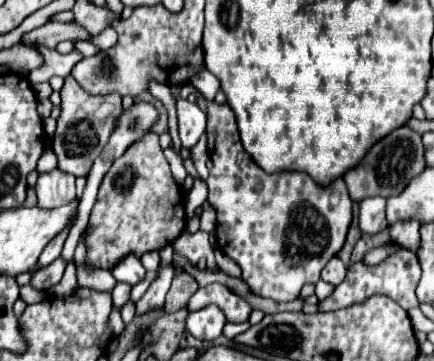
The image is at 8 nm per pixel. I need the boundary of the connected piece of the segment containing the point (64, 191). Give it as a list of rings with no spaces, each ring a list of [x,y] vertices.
[[[54,169],[50,173],[44,173],[38,177],[36,193],[38,193],[38,207],[42,209],[56,209],[68,205],[76,193],[74,193],[74,175],[62,173],[60,169]]]

